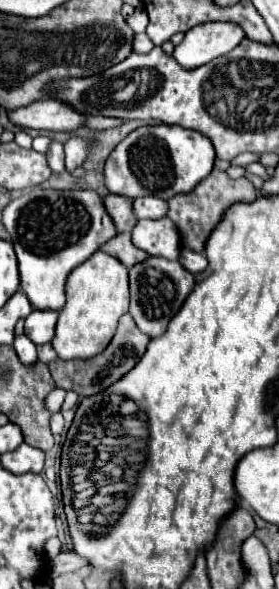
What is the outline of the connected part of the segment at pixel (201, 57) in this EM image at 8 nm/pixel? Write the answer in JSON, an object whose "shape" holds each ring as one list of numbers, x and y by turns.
{"shape":[[206,22,186,32,182,44,174,48,174,58,186,70,198,68,234,50,244,36,236,22]]}

